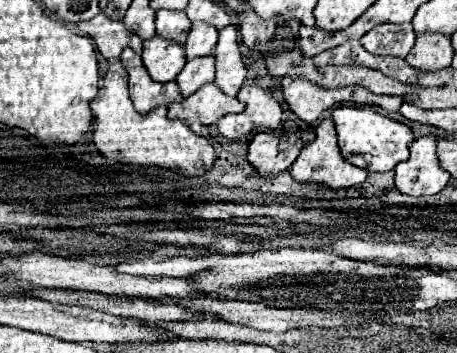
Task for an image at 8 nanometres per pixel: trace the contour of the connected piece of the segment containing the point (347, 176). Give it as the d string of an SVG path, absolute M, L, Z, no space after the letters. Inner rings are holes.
M325 118L317 126L315 134L317 134L317 138L303 148L303 152L299 154L299 158L291 166L291 174L293 174L293 178L297 182L319 182L319 184L325 184L329 188L351 188L351 186L357 186L357 184L365 182L367 170L353 166L339 152L337 136L335 136L335 126L333 126L333 120L331 118Z

